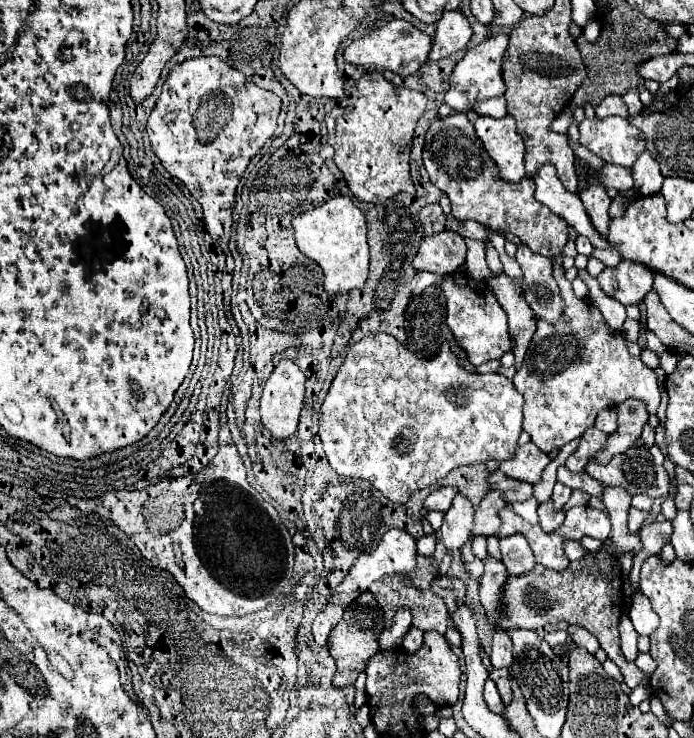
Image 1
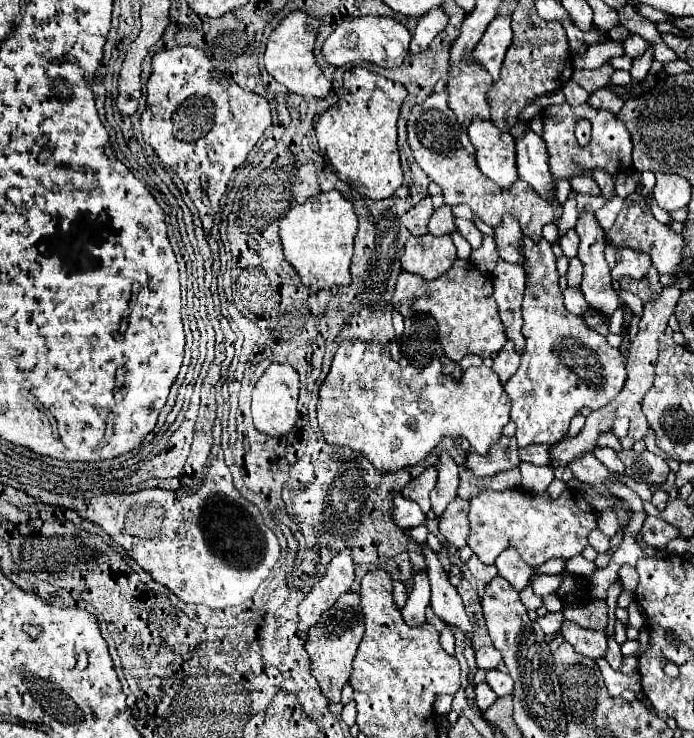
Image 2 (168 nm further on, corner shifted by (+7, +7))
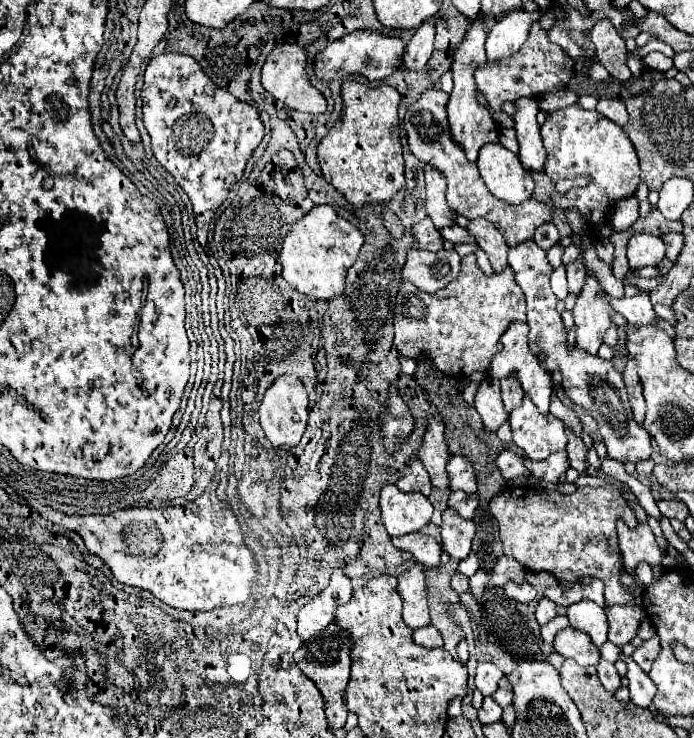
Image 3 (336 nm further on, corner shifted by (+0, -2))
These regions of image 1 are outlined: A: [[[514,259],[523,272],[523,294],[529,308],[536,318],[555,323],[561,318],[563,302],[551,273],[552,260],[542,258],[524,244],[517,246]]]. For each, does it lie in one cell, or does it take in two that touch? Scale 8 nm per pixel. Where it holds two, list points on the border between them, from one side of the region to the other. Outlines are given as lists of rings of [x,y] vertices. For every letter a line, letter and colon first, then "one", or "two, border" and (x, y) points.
A: one

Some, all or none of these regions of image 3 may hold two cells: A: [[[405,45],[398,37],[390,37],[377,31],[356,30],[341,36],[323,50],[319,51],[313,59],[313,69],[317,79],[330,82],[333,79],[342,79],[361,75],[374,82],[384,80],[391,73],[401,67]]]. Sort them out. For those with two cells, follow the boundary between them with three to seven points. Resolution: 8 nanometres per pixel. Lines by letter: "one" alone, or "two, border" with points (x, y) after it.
A: one

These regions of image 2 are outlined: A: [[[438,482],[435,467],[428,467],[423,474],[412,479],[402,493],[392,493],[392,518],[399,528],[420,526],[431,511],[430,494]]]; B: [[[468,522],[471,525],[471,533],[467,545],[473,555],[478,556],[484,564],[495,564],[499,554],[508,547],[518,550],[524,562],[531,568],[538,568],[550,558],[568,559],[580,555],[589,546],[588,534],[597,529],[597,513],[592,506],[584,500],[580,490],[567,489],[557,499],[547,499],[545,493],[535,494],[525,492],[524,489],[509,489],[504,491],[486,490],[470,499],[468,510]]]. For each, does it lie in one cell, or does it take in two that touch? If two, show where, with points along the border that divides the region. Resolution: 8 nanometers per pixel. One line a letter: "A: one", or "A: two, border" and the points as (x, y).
A: two, border (402, 492), (406, 497), (412, 499), (425, 513)
B: one

